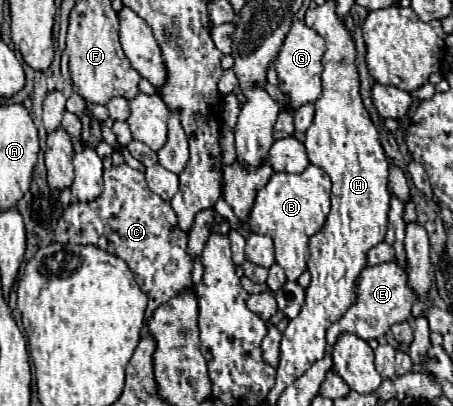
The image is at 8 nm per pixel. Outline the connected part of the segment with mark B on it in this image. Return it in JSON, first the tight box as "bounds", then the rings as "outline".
{"bounds":[248,165,330,281],"outline":[[[308,165],[302,173],[274,173],[266,187],[256,195],[254,207],[248,217],[252,233],[272,237],[276,247],[276,263],[284,269],[288,281],[296,281],[306,271],[310,257],[308,241],[316,235],[330,213],[330,177],[316,165]]]}

